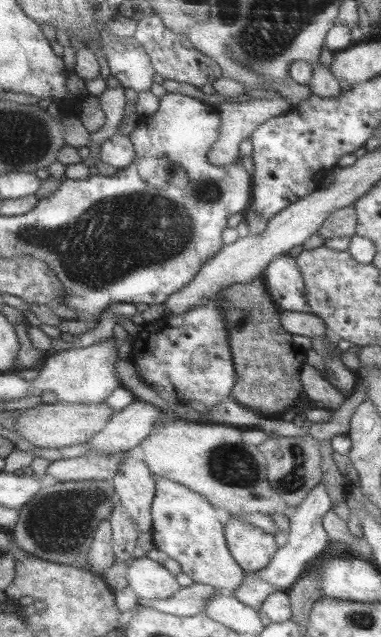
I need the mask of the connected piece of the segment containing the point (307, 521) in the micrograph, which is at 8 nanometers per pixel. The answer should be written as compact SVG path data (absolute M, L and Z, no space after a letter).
M324 484L315 486L304 501L299 504L294 511L290 511L289 514L289 532L287 535L287 542L282 548L279 548L275 559L263 570L259 570L256 574L265 579L267 583L271 583L276 590L286 591L291 585L293 585L299 576L307 569L309 564L321 554L324 553L325 548L329 546L329 538L325 531L323 531L323 525L321 525L321 516L326 514L333 505L330 502L329 495L325 490Z

